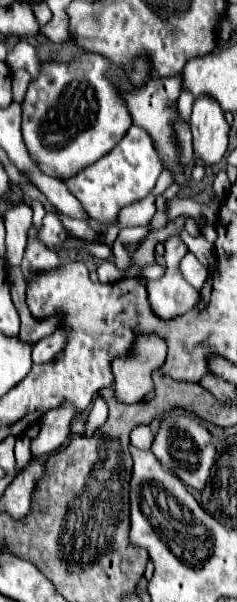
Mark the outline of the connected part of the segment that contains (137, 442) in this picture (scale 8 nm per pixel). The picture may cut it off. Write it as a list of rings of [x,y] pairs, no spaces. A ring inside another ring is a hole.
[[[148,426],[134,428],[132,434],[130,434],[130,438],[132,438],[132,444],[136,448],[140,448],[140,450],[150,450],[150,446],[154,442],[154,434],[152,434],[152,430]]]

